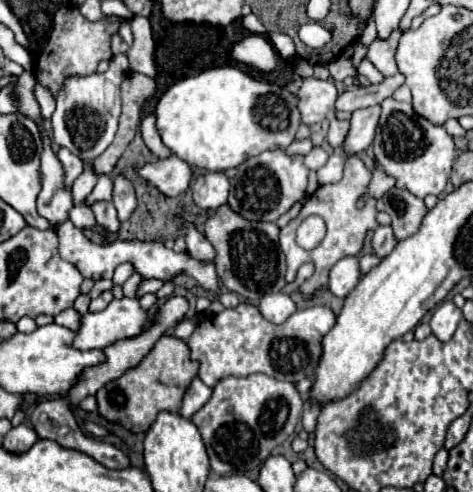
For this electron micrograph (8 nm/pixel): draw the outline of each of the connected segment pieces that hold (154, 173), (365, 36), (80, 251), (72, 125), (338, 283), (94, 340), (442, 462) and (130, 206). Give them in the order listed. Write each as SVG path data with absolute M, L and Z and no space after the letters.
M170 154L164 160L156 160L152 164L146 164L138 172L146 182L154 184L166 196L184 194L190 186L190 180L192 180L192 166L174 154Z
M370 18L368 24L362 28L358 42L364 44L364 46L368 46L368 44L372 44L372 42L376 40L376 36L378 36L378 34L376 34L376 26L374 26L374 22L372 22L372 18Z
M66 220L58 230L58 240L60 240L60 256L62 260L66 262L72 262L80 274L84 278L92 278L92 280L100 280L100 278L112 278L116 266L124 264L124 262L130 262L134 266L134 270L142 276L142 278L158 278L158 280L170 280L174 278L176 274L184 272L192 278L198 280L198 284L206 290L206 292L212 292L216 296L216 300L220 300L224 304L224 308L236 308L240 304L238 300L238 294L234 292L218 292L219 277L216 272L216 268L213 263L208 262L196 262L192 256L188 254L176 254L174 250L166 248L162 242L140 242L140 240L128 240L128 242L122 242L122 240L114 240L106 246L100 246L88 238L84 238L84 232L78 230L70 220Z
M116 54L104 74L96 72L90 76L68 78L56 98L56 112L52 114L54 142L58 146L66 146L84 162L100 156L114 140L120 116L120 84L128 72L126 54Z
M348 256L342 258L340 262L336 262L336 266L330 270L330 278L328 278L328 292L332 292L334 296L346 298L352 290L352 286L356 286L356 282L360 280L360 270L358 270L358 260Z
M114 298L106 310L96 314L88 312L82 316L82 326L72 344L78 350L102 350L118 340L142 334L146 322L148 310L140 306L138 298Z
M442 448L440 449L433 460L433 474L436 474L437 476L442 476L444 471L447 467L447 462L449 458L449 452Z
M114 176L114 192L112 192L112 204L116 206L118 220L124 222L132 216L136 208L136 190L132 182L126 176Z

